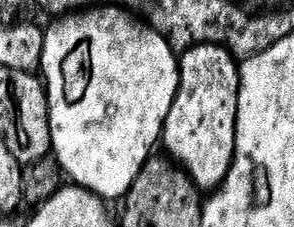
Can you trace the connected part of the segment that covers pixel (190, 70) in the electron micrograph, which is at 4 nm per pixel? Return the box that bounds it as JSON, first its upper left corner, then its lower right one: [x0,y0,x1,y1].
[161,44,240,190]

